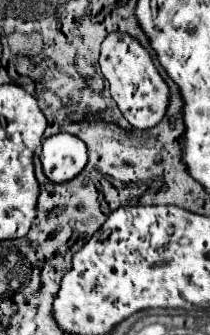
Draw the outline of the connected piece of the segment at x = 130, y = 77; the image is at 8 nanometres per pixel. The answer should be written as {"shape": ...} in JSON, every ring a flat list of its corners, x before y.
{"shape":[[110,33,102,43,100,69,110,83,112,99,118,103,118,109,130,125,136,129,150,129,164,119,170,103,170,87,160,77,152,55,140,45,136,37,128,33]]}

